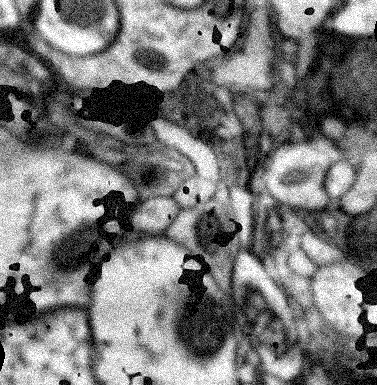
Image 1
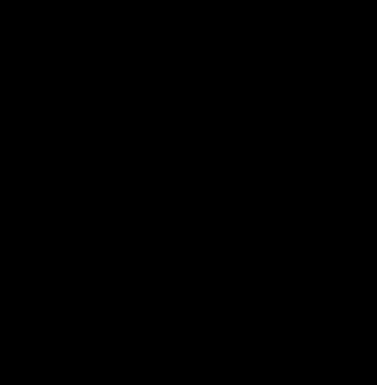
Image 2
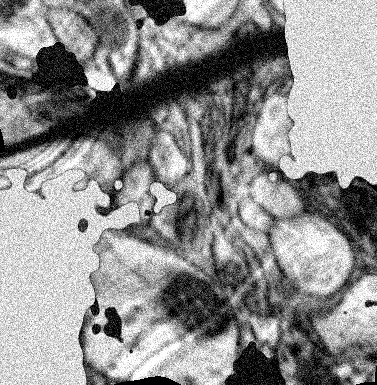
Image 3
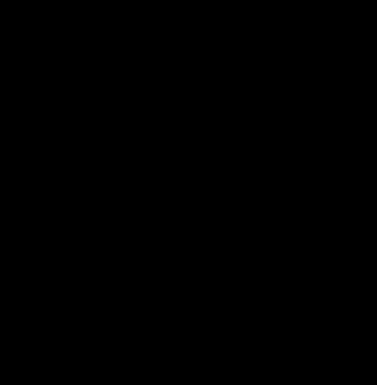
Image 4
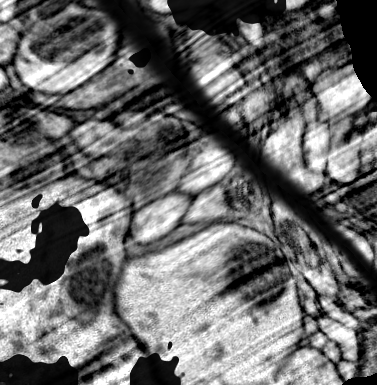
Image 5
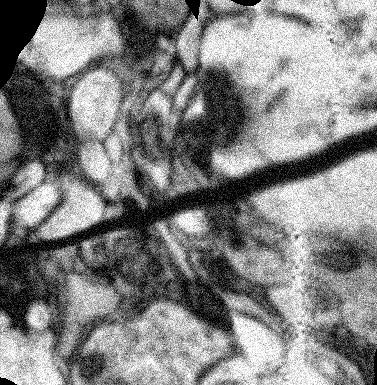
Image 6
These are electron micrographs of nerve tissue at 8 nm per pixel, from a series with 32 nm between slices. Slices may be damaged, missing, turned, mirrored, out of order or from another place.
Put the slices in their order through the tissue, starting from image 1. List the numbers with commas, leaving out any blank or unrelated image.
1, 5, 3, 6

